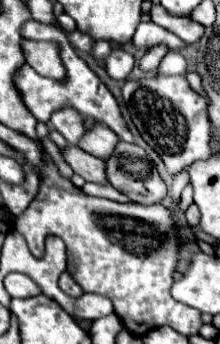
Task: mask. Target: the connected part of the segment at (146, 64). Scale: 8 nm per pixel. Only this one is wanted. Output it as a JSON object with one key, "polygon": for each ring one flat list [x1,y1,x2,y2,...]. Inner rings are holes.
{"polygon":[[157,44,157,46,149,48,149,50,145,52,145,56,139,60,139,68,141,68,143,72,157,70,157,66,159,66,161,58,163,58,167,52,169,52,169,48,167,48,165,44]]}

